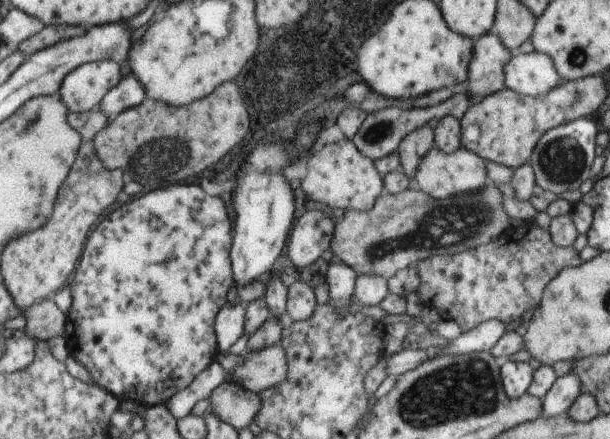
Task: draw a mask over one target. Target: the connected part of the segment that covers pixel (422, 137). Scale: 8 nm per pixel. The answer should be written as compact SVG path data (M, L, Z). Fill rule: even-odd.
M428 124L409 131L407 136L401 139L397 150L400 154L400 166L410 178L410 182L413 182L419 161L433 146L434 130Z

